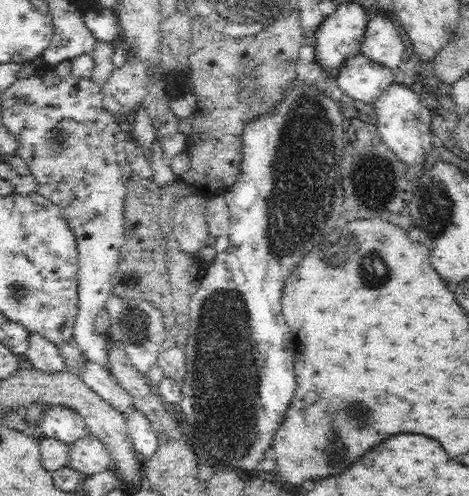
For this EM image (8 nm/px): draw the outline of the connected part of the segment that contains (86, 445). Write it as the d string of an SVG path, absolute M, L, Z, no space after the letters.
M88 434L69 448L69 464L67 466L78 471L85 479L111 470L114 460L104 443Z

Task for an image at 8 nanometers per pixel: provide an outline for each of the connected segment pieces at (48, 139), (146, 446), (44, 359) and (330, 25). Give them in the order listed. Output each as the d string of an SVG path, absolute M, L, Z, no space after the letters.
M51 66L46 71L44 76L40 78L26 78L26 80L16 80L3 94L2 101L2 121L4 125L8 127L12 132L18 135L21 142L21 149L19 155L28 161L30 165L30 172L34 176L37 184L38 194L47 197L50 201L55 202L66 217L68 224L72 227L74 234L76 235L77 242L77 314L73 324L73 338L78 340L78 344L85 350L87 360L97 362L98 364L106 365L107 358L107 346L108 346L108 335L101 335L96 332L94 328L94 322L99 312L105 308L108 300L111 299L112 292L112 275L116 272L119 267L121 250L125 246L125 197L127 194L127 180L132 173L130 165L127 161L127 152L125 146L127 140L124 139L124 133L120 130L120 126L116 124L115 116L110 112L106 111L103 107L101 88L92 79L79 80L69 76L64 82L55 82L54 76L52 75Z
M134 411L128 418L127 431L141 462L150 460L156 454L159 440L157 430L146 415L140 411Z
M28 330L26 332L26 340L28 348L25 350L33 366L48 372L60 372L64 368L64 361L58 355L56 345L42 336L41 332L36 330Z
M357 2L339 3L335 12L325 17L320 26L316 28L312 35L316 55L314 62L320 65L329 74L329 77L337 79L348 60L361 53L367 19L368 17L362 4Z

